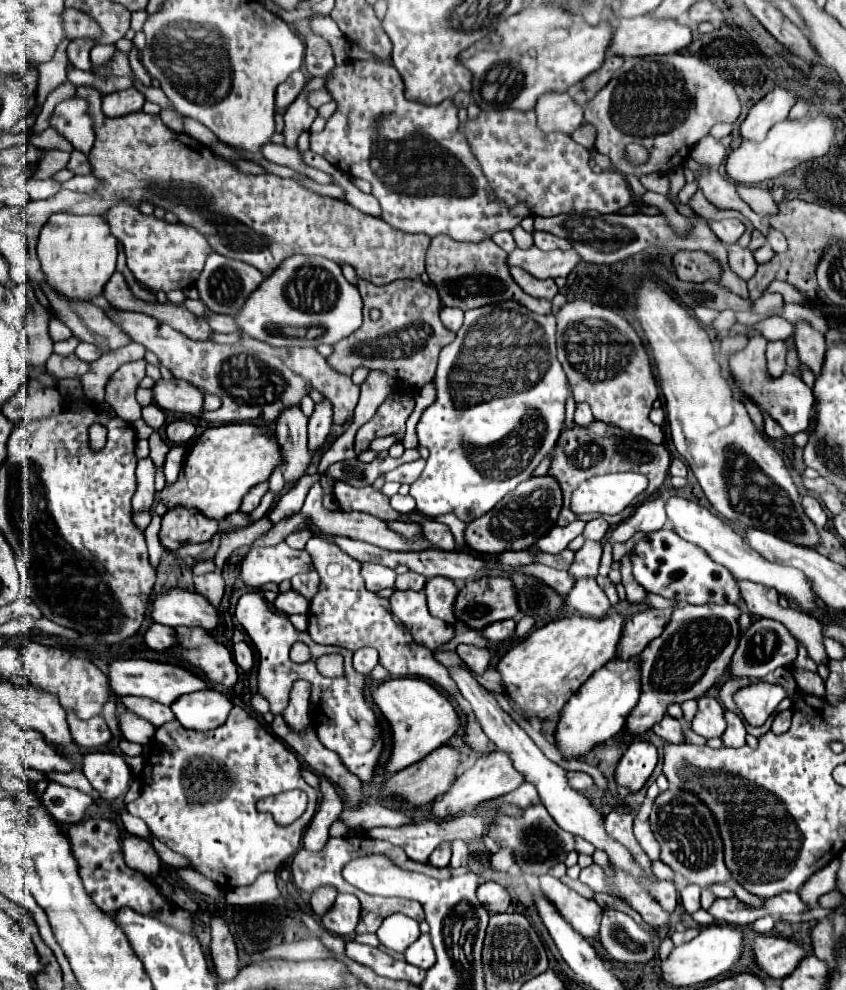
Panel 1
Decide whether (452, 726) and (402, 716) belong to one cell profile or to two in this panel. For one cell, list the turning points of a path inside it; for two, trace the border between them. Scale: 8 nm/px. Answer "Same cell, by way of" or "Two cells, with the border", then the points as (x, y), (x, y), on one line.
Same cell, by way of (417, 711)

